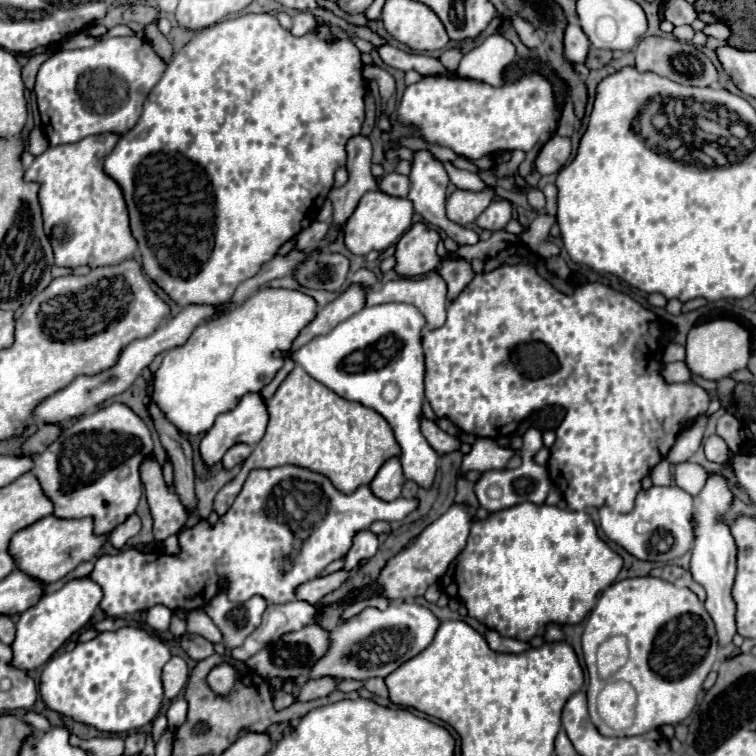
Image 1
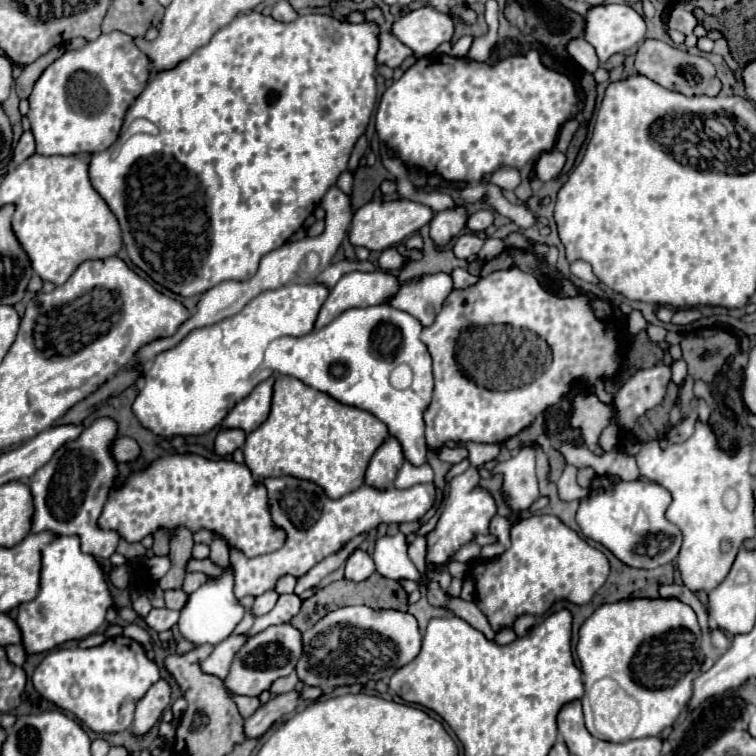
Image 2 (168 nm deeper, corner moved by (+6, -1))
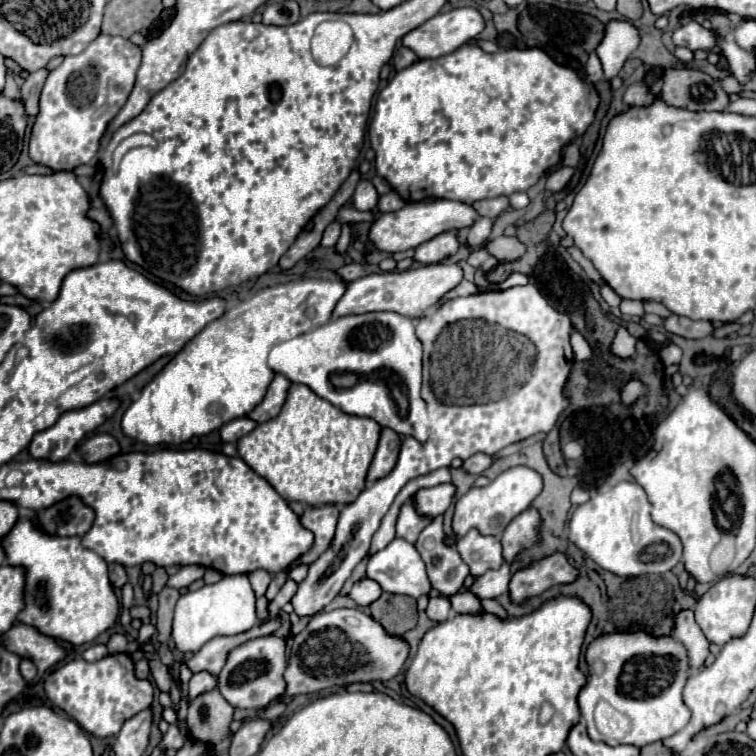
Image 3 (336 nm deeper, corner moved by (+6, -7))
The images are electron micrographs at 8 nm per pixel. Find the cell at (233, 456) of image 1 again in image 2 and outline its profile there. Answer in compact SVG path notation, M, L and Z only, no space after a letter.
M222 429L216 437L216 455L218 457L232 457L236 449L240 449L246 441L244 431L240 429Z

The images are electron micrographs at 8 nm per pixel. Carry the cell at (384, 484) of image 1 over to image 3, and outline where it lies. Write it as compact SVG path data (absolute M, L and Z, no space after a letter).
M388 427L382 429L376 455L374 455L370 471L368 471L368 481L382 479L394 469L398 453L400 453L400 443L402 443L402 439L400 439L400 435L396 431L392 431Z

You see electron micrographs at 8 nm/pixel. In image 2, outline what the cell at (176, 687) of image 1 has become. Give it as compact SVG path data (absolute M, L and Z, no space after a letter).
M160 679L156 681L146 697L136 705L136 719L134 719L134 733L138 735L144 735L162 715L164 707L170 703L170 695L172 695L172 689L168 685L166 679Z

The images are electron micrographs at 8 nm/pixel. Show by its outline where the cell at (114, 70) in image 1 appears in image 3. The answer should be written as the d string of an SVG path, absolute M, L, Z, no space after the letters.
M100 33L80 55L64 57L60 67L48 73L40 113L30 137L30 157L38 165L56 171L70 171L78 165L88 165L100 151L100 139L106 125L126 103L136 71L140 67L140 47L128 39Z

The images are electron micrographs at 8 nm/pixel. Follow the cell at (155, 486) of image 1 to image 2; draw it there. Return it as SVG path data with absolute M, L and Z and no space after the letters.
M118 437L114 443L114 457L118 463L132 463L140 459L140 445L130 437Z

